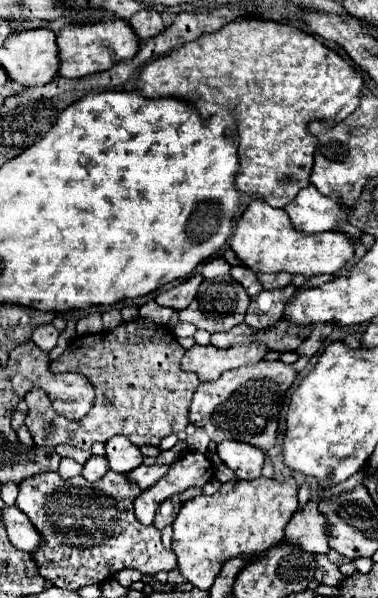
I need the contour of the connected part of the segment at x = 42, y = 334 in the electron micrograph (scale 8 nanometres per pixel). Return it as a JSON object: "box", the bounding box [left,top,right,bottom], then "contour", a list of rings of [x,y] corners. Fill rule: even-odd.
{"box":[33,324,59,350],"contour":[[[43,324],[41,328],[35,328],[33,330],[33,342],[39,346],[39,348],[43,348],[43,350],[51,350],[55,344],[57,344],[57,336],[59,336],[59,332],[55,330],[55,326],[53,324]]]}

